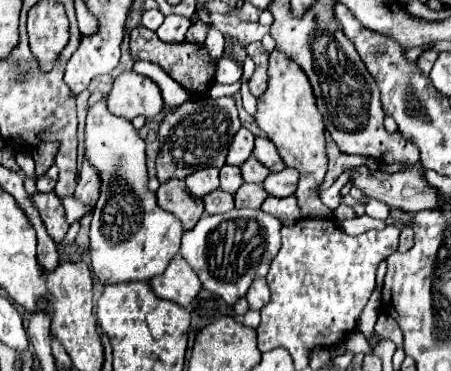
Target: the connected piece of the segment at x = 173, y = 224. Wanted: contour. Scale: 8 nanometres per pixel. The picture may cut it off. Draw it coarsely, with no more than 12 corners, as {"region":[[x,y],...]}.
{"region":[[106,97],[86,117],[100,171],[90,249],[100,283],[150,281],[182,223],[148,191],[146,143]]}

